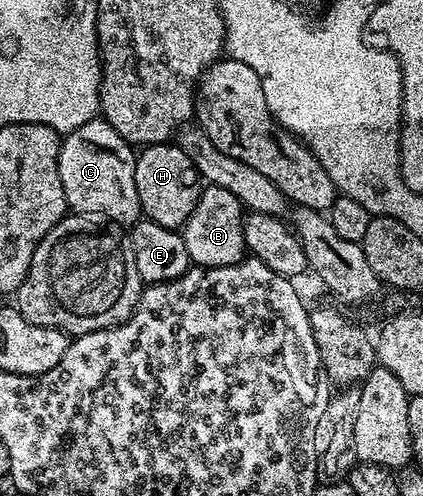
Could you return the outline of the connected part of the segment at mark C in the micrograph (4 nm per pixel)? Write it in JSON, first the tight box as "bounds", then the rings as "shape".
{"bounds":[59,116,141,228],"shape":[[[97,116],[92,122],[72,130],[59,143],[59,175],[68,211],[94,216],[124,228],[134,226],[141,218],[135,183],[136,157],[131,143],[102,117]]]}

